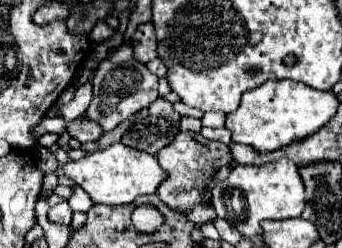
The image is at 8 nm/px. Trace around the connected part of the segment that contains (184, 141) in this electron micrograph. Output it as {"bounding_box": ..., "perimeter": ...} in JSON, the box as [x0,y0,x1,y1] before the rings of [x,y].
{"bounding_box":[156,133,238,213],"perimeter":[[[178,133],[176,141],[172,141],[172,145],[166,145],[156,157],[160,167],[164,167],[168,173],[168,179],[158,189],[158,197],[164,205],[178,213],[188,213],[196,205],[210,205],[210,191],[220,185],[226,175],[230,175],[230,169],[234,165],[238,165],[228,147],[222,143],[198,139],[198,133]]]}

